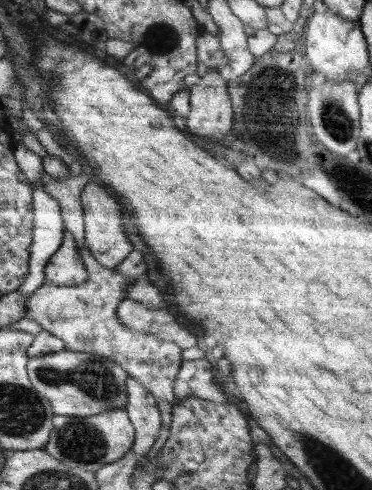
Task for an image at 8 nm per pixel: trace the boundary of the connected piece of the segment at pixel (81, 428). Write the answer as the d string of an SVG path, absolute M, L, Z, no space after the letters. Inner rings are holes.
M113 409L97 413L90 418L80 416L56 416L52 418L53 428L48 443L43 447L46 453L66 463L72 470L97 473L102 466L111 464L131 450L135 440L135 427L125 409Z

